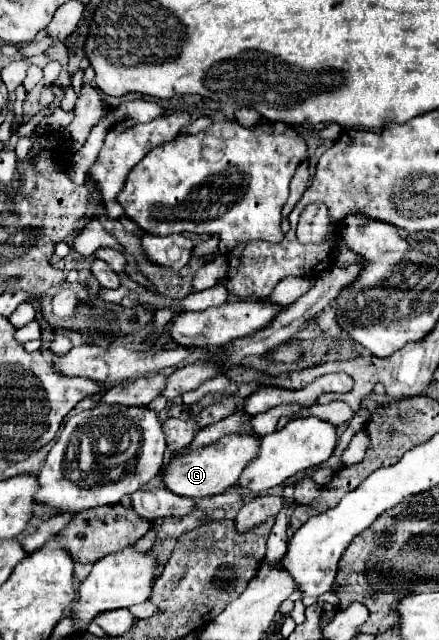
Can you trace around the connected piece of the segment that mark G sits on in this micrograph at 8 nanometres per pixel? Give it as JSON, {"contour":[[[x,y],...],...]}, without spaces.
{"contour":[[[230,434],[220,438],[218,442],[192,450],[180,458],[170,458],[164,470],[164,484],[168,490],[188,498],[202,498],[212,494],[222,494],[224,490],[238,484],[242,470],[258,458],[260,452],[260,436],[256,434]]]}

